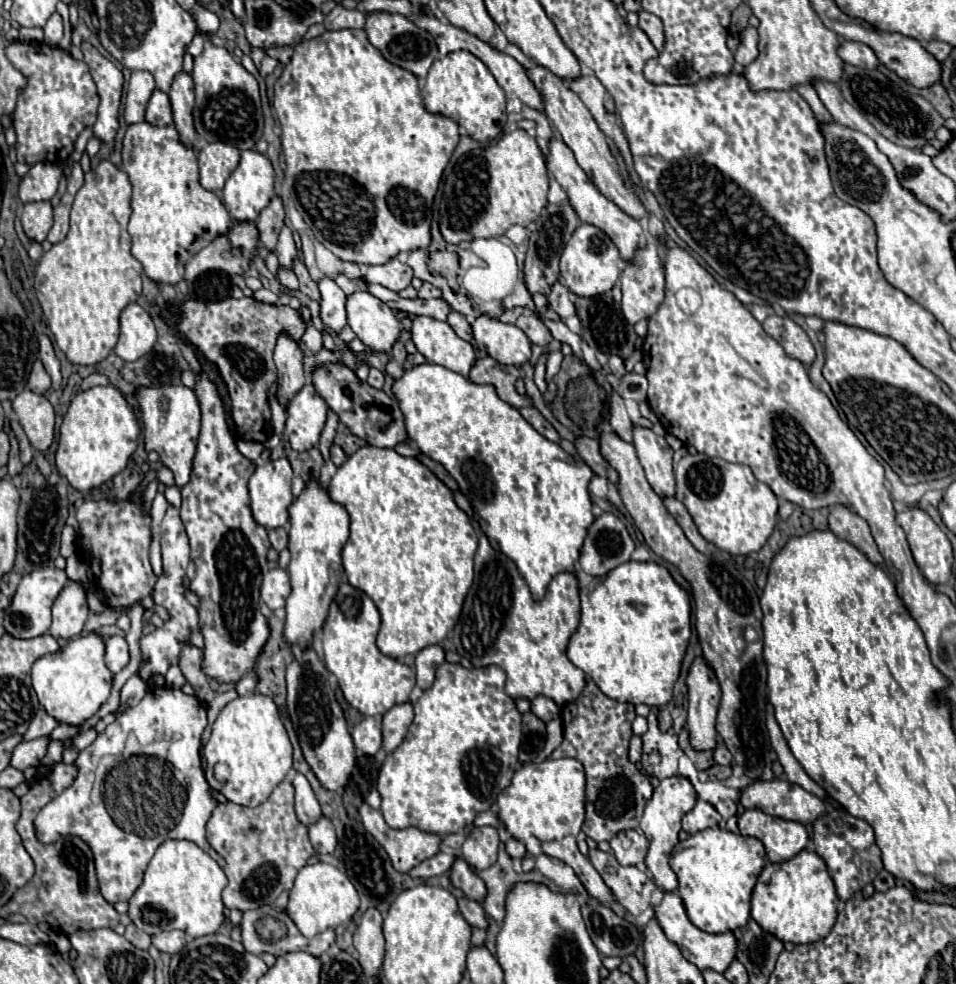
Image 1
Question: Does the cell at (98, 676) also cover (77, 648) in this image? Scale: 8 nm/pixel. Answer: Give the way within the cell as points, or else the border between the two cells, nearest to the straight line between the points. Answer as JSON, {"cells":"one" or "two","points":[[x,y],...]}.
{"cells":"one","points":[[80,666]]}

